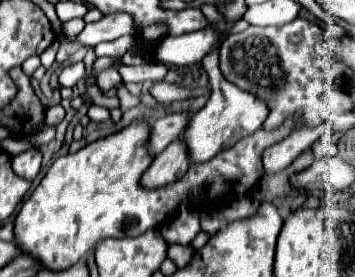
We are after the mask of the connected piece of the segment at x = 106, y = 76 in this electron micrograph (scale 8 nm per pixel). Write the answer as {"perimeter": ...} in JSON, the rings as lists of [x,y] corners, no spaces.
{"perimeter":[[[114,67],[110,69],[104,69],[100,75],[98,75],[98,87],[102,89],[102,93],[110,91],[114,85],[118,85],[122,81],[122,77],[118,75],[118,71]]]}

